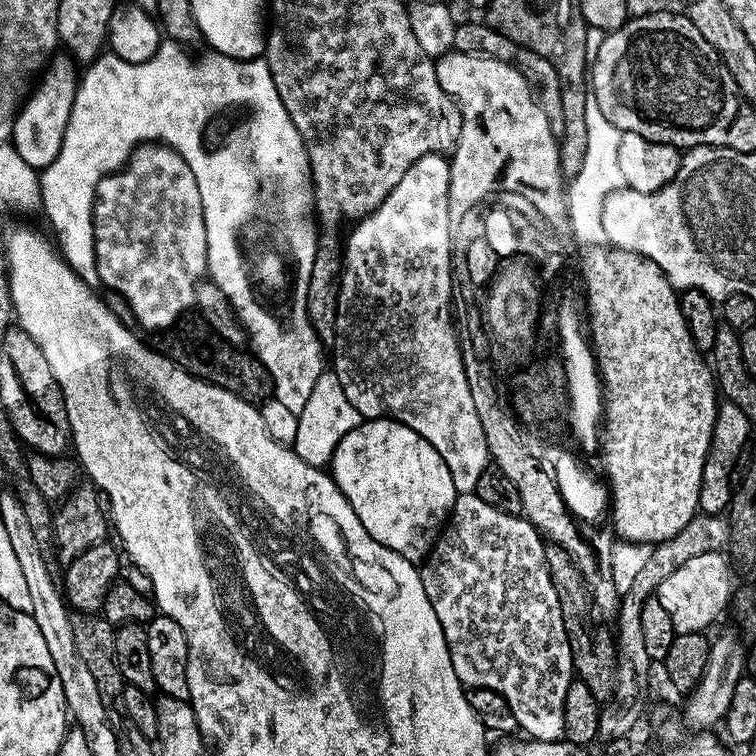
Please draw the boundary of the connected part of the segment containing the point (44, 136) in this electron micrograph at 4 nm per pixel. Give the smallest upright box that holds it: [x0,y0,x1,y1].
[10,55,78,170]

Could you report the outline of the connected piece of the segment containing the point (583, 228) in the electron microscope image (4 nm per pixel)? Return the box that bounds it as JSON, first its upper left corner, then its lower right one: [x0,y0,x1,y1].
[567,94,625,247]

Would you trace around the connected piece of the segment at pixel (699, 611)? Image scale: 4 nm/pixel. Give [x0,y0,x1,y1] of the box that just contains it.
[658,552,734,633]

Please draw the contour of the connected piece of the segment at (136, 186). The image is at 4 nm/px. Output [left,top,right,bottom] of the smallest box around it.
[94,142,207,330]

